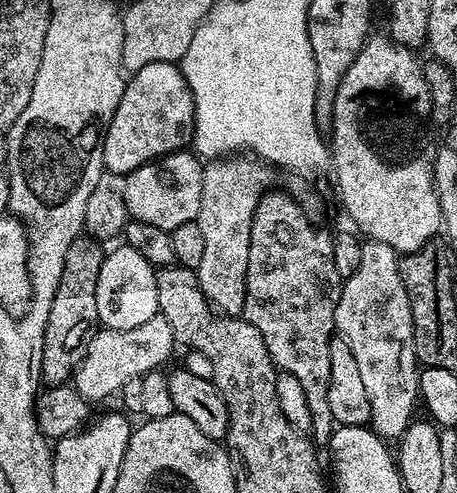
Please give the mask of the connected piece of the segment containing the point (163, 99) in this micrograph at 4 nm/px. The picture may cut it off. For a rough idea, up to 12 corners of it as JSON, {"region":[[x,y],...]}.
{"region":[[177,63],[126,81],[102,137],[129,176],[185,149],[194,99]]}

